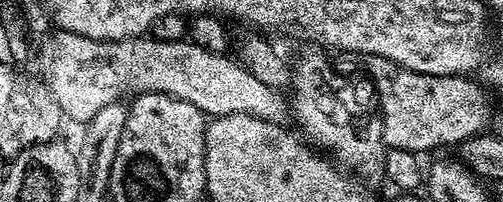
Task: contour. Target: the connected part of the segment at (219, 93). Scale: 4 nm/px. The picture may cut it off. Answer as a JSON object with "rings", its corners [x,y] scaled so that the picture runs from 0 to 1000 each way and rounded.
{"rings":[[[113,153],[111,173],[105,163],[91,203],[95,203],[80,257],[80,376],[87,416],[91,416],[103,460],[105,480],[111,485],[113,515],[119,525],[125,569],[139,599],[139,589],[157,604],[157,614],[169,614],[177,599],[185,569],[201,540],[201,530],[215,525],[217,510],[249,490],[250,465],[260,470],[262,460],[284,460],[284,455],[306,455],[306,460],[330,460],[336,475],[358,485],[362,500],[380,505],[382,520],[390,525],[400,554],[412,574],[451,574],[453,559],[493,559],[497,574],[517,579],[521,594],[541,599],[545,609],[567,609],[569,574],[575,579],[577,525],[569,500],[565,505],[563,475],[555,450],[525,421],[525,406],[517,406],[505,366],[501,366],[491,337],[483,332],[471,292],[455,282],[447,262],[417,257],[406,248],[390,218],[384,218],[378,198],[350,203],[350,208],[326,208],[324,198],[308,198],[304,183],[266,183],[260,198],[191,198],[179,188],[167,188],[165,173],[153,173],[149,158],[125,158]]]}

